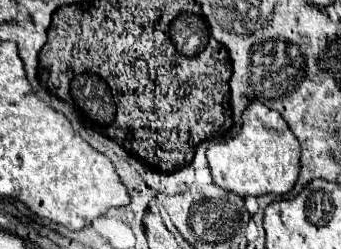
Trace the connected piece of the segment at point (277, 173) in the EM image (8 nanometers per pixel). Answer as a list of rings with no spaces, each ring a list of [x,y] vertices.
[[[249,104],[247,112],[243,114],[241,132],[235,138],[231,138],[229,142],[209,146],[207,148],[207,160],[209,160],[209,168],[211,168],[211,174],[213,174],[213,182],[219,188],[235,192],[241,198],[263,196],[263,194],[277,194],[279,196],[279,194],[287,194],[289,190],[293,190],[293,186],[299,178],[301,148],[299,148],[299,142],[297,142],[295,134],[289,130],[287,122],[281,120],[279,112],[275,112],[271,108],[263,108],[263,104]]]

